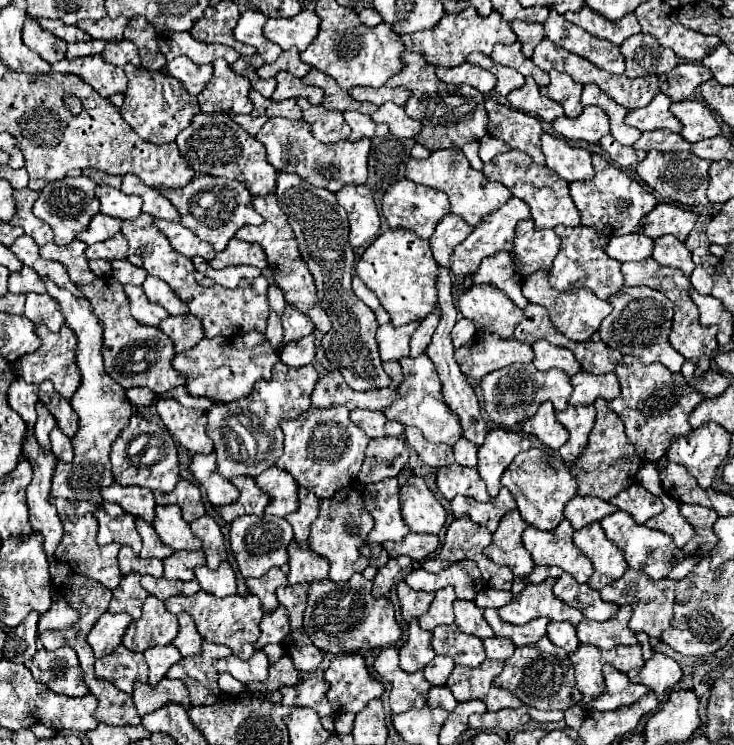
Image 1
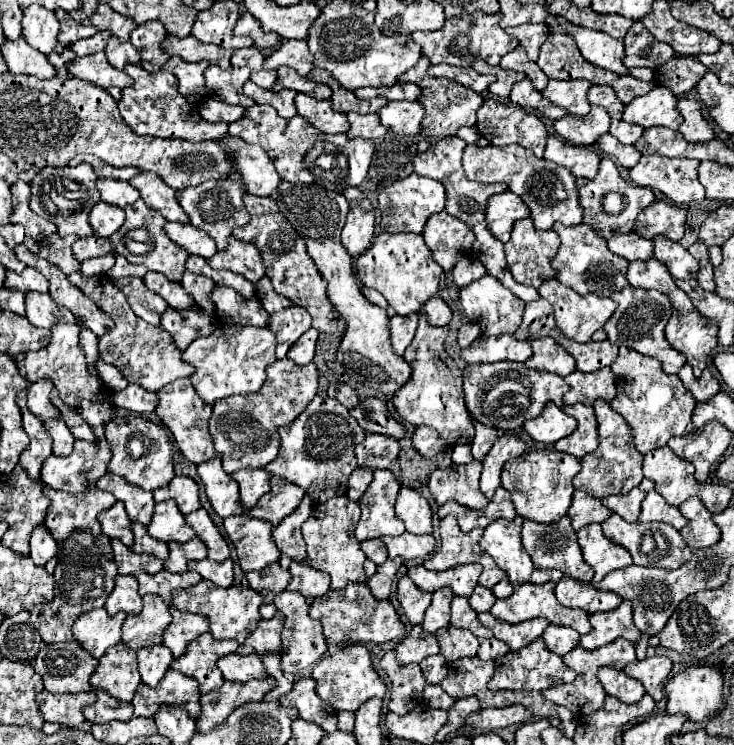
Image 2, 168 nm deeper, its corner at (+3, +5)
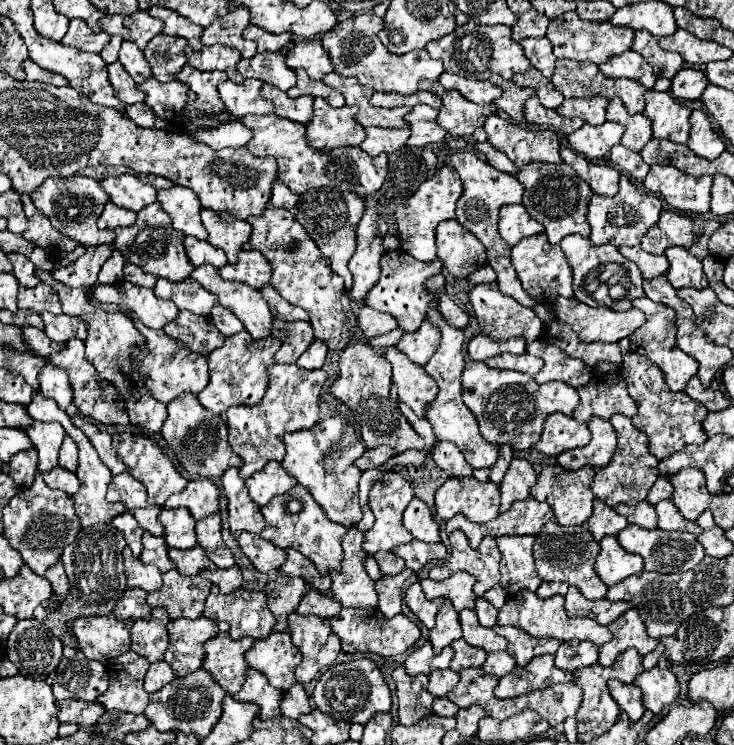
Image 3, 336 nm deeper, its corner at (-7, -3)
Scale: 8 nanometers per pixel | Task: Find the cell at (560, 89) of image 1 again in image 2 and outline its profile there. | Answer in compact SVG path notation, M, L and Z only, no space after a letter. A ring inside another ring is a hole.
M550 80L542 94L556 106L566 108L570 114L586 116L590 112L590 104L586 100L590 86L592 84L586 80Z

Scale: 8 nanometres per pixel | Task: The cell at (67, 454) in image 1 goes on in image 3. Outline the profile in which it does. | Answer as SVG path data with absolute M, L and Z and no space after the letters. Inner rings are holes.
M70 436L64 438L62 448L60 448L60 456L58 456L58 464L66 470L76 470L78 466L78 446L74 444L74 440Z

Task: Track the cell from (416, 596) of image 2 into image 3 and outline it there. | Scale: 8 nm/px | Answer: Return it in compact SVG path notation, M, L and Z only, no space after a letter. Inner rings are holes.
M420 582L412 584L408 590L406 590L406 604L408 608L416 614L416 618L426 626L426 628L432 628L434 626L434 618L440 610L444 600L428 600L424 596L424 590L420 586Z

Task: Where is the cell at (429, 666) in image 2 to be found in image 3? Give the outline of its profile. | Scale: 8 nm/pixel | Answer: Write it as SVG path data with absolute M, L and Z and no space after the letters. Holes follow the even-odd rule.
M450 668L436 670L430 674L428 692L432 692L436 698L440 698L440 696L446 696L456 684L458 684L458 672L454 672Z

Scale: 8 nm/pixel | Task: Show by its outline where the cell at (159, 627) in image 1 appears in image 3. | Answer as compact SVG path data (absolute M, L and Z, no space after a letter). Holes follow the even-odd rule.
M154 608L150 620L136 620L132 626L130 650L144 656L148 662L158 662L164 658L168 646L168 612L164 608Z

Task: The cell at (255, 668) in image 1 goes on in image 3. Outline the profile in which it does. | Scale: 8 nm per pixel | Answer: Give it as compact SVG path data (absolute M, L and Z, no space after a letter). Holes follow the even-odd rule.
M248 670L248 678L246 678L242 690L238 694L234 694L234 696L240 702L258 704L260 706L260 712L258 712L260 720L282 716L282 712L280 712L282 694L280 694L280 690L268 686L268 680L258 670Z

